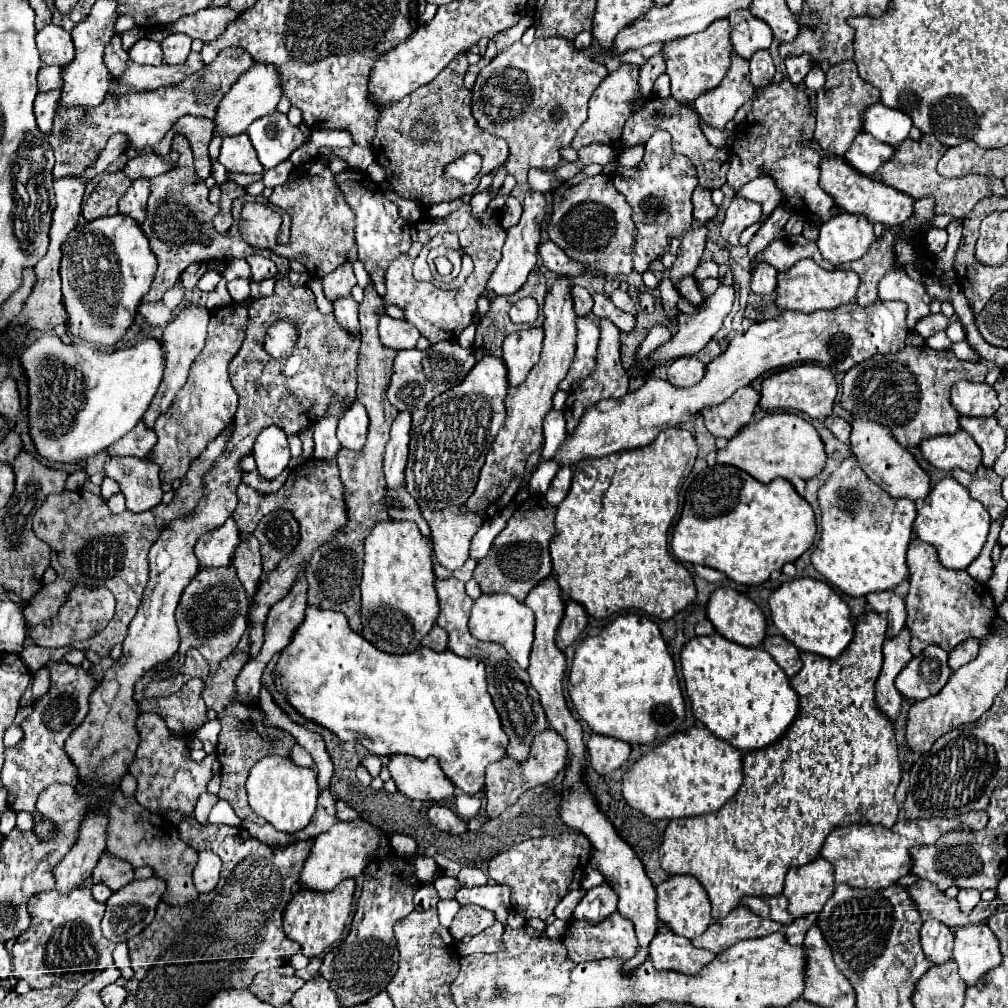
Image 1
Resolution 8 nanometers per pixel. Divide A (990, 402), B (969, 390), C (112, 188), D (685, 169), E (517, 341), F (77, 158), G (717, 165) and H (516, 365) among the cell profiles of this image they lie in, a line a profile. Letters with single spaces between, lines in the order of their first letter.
A B
C
D
E H
F
G

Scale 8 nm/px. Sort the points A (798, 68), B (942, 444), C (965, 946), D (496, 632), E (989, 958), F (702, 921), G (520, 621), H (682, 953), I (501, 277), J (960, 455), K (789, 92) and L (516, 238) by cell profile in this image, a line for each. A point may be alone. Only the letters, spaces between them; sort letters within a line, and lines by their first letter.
A
B J
C E
D G
F
H
I L
K

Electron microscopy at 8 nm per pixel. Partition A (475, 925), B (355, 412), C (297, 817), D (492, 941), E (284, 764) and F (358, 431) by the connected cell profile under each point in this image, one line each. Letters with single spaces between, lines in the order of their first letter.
A
B F
C E
D

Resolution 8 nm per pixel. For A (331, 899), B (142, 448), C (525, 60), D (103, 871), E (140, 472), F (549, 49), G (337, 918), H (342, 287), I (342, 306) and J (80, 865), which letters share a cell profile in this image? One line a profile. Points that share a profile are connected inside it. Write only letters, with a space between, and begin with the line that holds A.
A G
B
C F
D
E
H
I
J

